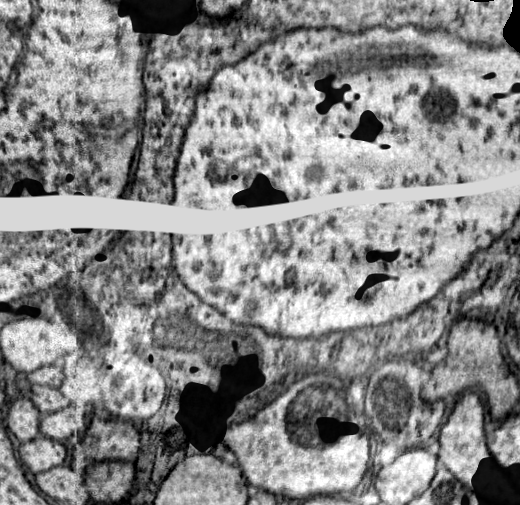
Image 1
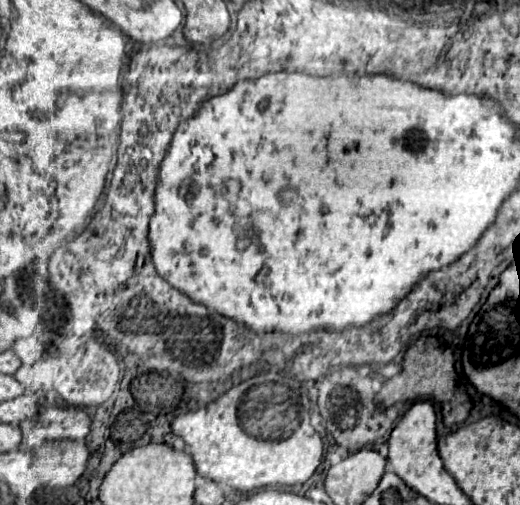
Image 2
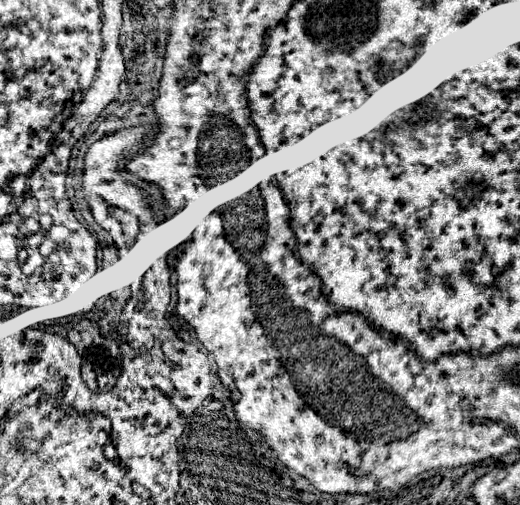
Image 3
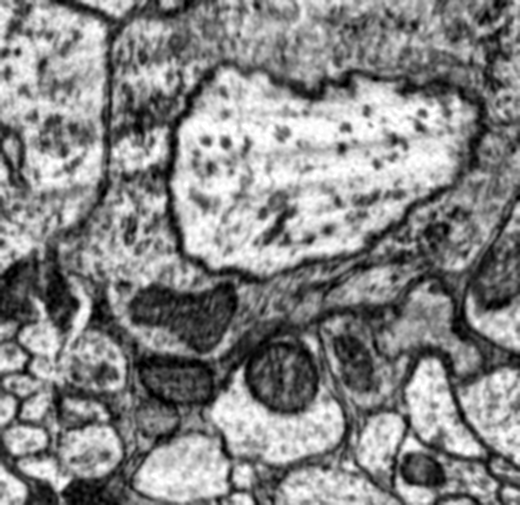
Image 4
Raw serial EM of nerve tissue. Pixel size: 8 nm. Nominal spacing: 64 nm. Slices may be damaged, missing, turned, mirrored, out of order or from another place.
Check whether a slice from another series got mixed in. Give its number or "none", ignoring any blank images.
3

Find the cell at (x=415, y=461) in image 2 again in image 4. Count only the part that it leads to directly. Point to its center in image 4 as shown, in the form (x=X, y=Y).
(x=434, y=414)

